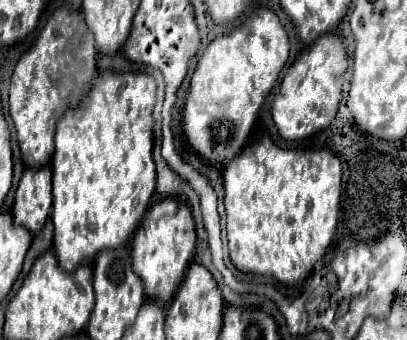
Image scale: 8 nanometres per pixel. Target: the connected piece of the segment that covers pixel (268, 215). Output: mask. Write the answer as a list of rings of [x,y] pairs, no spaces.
[[[265,133],[225,165],[223,187],[233,265],[245,273],[271,275],[283,285],[305,281],[335,237],[341,161],[329,149],[281,149]]]

